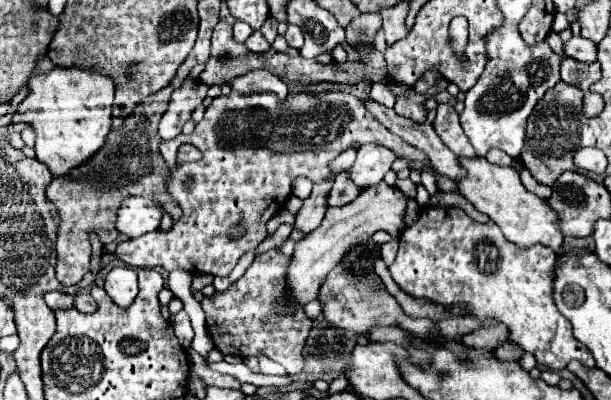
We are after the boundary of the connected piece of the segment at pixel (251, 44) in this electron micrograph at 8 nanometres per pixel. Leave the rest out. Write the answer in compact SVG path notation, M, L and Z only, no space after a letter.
M253 31L251 37L245 41L245 45L253 53L263 53L263 51L271 49L271 43L267 43L267 39L261 35L261 31Z

